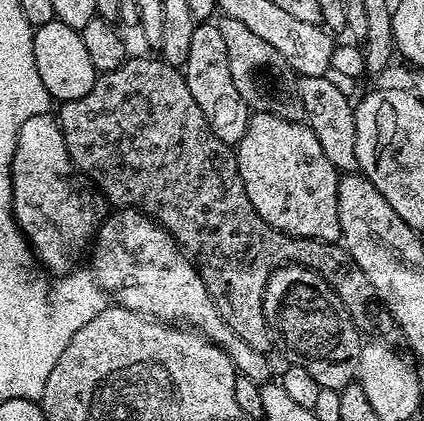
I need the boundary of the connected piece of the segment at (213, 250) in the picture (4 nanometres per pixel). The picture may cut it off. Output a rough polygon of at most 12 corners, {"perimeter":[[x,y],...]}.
{"perimeter":[[129,57],[57,111],[76,168],[191,256],[272,350],[265,281],[296,263],[360,332],[394,332],[342,242],[253,209],[182,70]]}

